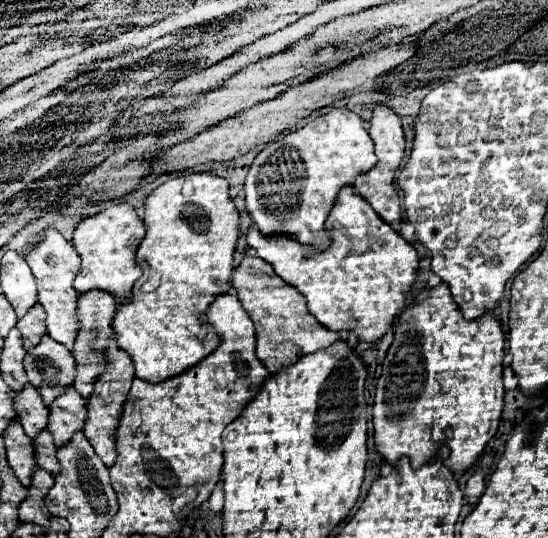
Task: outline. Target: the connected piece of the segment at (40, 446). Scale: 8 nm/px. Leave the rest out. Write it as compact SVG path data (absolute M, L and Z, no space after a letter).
M41 430L39 436L33 440L33 448L35 448L35 460L37 460L37 466L45 468L47 472L51 474L57 474L59 472L59 462L55 458L55 442L49 434L49 430Z

